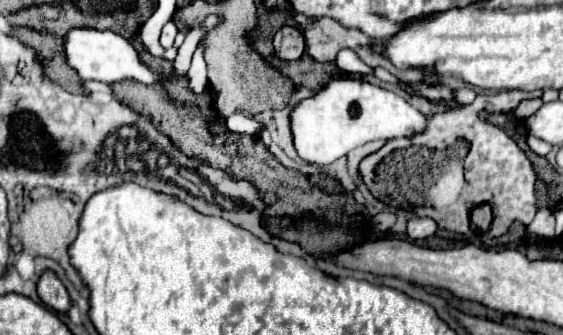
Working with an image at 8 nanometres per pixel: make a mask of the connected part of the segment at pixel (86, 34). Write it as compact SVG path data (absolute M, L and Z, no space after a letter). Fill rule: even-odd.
M71 28L63 36L63 52L67 64L79 74L83 80L99 80L99 82L119 82L119 80L137 80L143 84L153 84L159 80L151 68L147 68L131 42L111 30L95 30L95 28Z

